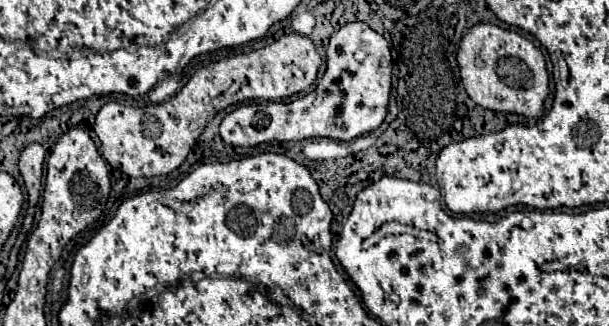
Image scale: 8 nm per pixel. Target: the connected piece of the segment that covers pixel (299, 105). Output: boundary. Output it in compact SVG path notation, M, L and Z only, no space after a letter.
M351 22L339 28L327 46L327 70L319 80L317 88L291 102L263 102L263 104L243 104L227 114L221 122L221 138L229 146L255 146L271 140L303 140L325 136L333 140L353 140L359 134L367 134L379 128L385 120L391 95L391 47L389 42L371 30L365 22Z

